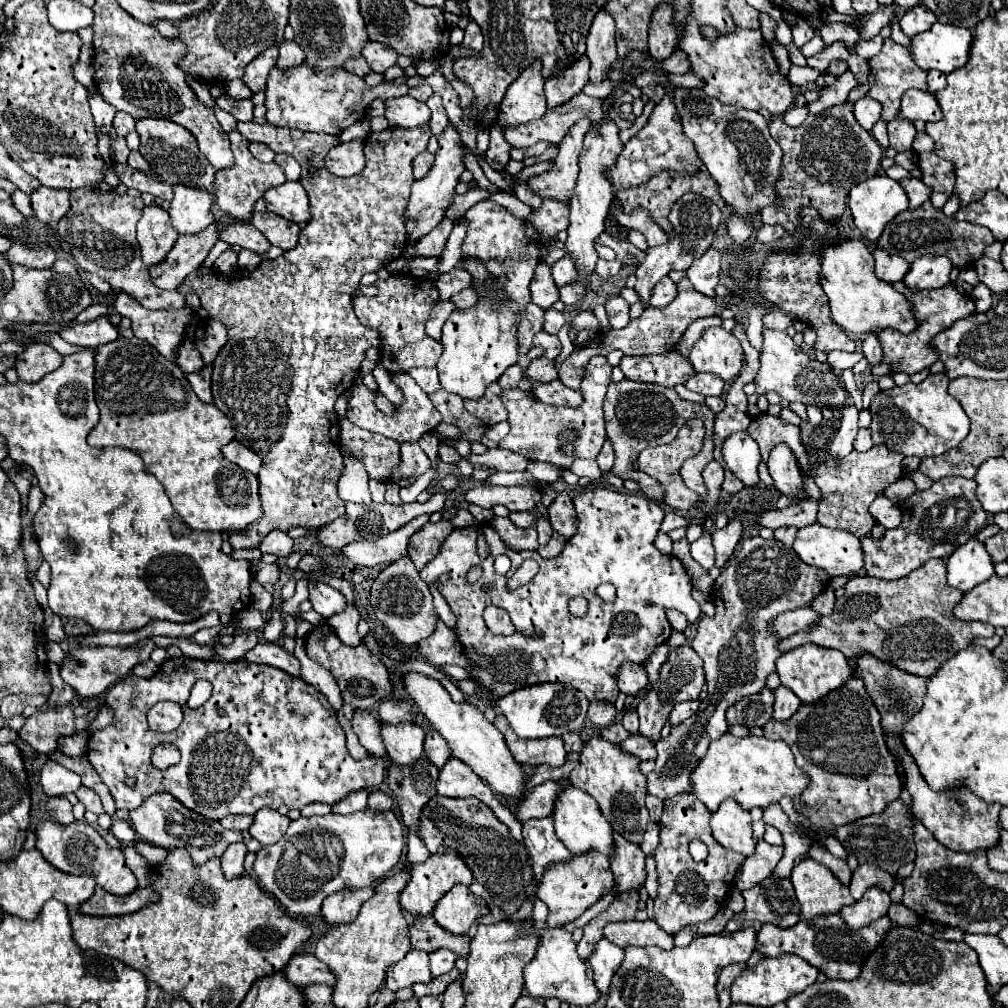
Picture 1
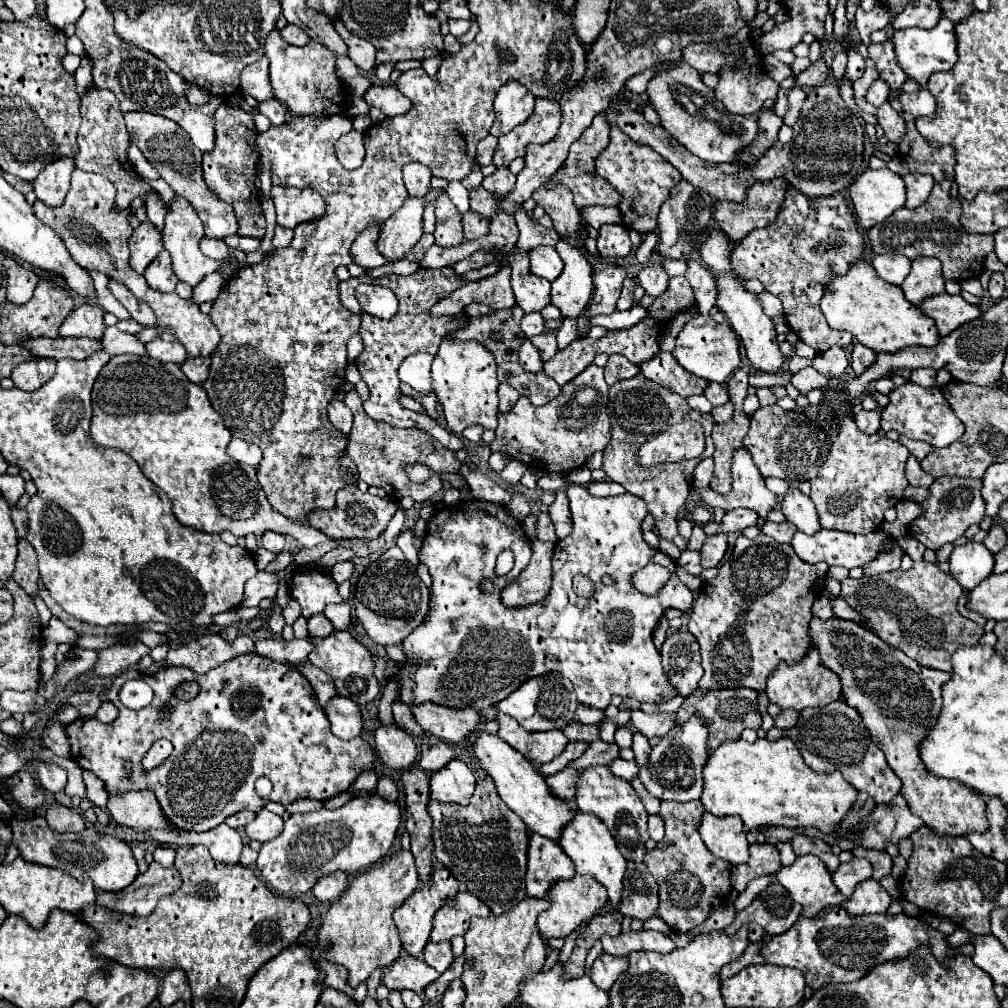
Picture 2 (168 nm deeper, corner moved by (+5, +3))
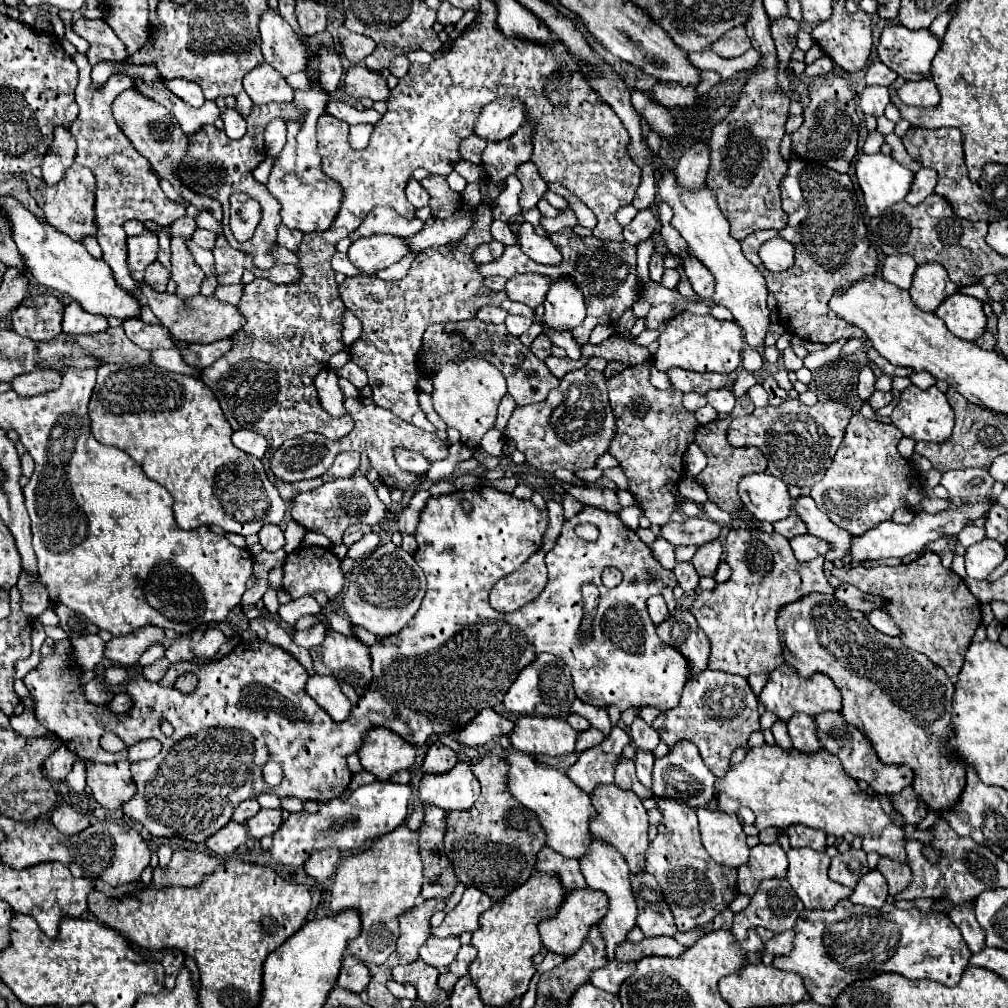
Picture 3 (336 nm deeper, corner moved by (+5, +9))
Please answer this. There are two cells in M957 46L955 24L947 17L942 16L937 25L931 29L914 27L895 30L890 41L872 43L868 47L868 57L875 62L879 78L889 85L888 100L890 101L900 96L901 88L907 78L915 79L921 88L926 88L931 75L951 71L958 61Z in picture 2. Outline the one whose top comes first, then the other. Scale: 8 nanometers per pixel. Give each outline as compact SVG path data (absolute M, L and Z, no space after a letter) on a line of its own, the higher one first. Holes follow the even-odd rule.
M942 16L935 27L931 29L908 28L895 30L891 35L895 46L896 59L908 78L915 79L921 88L926 88L931 75L938 72L951 71L958 61L957 36L955 24Z
M886 40L882 43L872 43L868 47L868 57L871 58L872 62L875 62L879 78L889 85L888 100L894 100L894 98L900 96L901 88L907 81L908 75L899 66L893 42Z

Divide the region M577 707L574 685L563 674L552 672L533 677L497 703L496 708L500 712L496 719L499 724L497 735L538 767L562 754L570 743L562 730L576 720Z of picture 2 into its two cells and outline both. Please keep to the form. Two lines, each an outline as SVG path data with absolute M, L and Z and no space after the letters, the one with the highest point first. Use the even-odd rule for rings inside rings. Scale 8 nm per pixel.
M556 672L528 679L496 705L500 714L512 717L524 730L529 732L563 730L563 727L576 720L577 707L578 699L573 683L563 674Z
M500 714L496 722L499 724L497 735L536 767L558 757L570 743L562 730L529 732L504 714Z

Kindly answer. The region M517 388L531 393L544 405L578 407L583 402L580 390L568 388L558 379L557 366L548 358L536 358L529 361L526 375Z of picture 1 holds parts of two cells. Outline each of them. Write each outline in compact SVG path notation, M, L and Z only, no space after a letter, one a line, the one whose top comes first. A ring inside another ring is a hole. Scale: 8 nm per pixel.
M544 357L536 358L529 361L526 375L521 378L517 388L524 393L531 393L533 382L548 382L555 379L558 379L555 362Z
M560 379L533 382L531 394L537 398L537 401L544 402L544 405L574 408L581 406L583 402L580 390L568 388Z

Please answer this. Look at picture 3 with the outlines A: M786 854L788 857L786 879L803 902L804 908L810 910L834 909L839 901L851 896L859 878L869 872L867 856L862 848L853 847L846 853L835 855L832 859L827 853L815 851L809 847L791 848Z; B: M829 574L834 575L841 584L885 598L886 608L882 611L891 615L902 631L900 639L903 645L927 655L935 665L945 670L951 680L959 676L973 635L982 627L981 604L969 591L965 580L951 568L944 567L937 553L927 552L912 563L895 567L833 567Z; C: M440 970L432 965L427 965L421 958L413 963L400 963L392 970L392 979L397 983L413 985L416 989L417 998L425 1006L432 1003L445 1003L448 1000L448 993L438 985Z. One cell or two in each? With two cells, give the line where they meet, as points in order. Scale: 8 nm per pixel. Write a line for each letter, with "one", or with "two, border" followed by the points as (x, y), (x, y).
A: two, border (831, 859), (827, 875), (834, 882), (853, 889)
B: one
C: one

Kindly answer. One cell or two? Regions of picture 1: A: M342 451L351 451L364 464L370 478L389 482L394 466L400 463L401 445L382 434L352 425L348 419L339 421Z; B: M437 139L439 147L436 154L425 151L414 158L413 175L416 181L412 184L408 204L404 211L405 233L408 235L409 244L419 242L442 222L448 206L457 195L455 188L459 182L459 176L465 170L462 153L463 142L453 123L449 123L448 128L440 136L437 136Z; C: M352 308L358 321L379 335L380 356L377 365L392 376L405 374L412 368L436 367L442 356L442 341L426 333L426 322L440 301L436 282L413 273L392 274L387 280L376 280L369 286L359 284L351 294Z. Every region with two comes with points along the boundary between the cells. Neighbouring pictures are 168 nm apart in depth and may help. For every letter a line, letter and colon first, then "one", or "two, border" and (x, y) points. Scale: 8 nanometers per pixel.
A: one
B: two, border (435, 154), (431, 167), (421, 178), (416, 180)
C: one

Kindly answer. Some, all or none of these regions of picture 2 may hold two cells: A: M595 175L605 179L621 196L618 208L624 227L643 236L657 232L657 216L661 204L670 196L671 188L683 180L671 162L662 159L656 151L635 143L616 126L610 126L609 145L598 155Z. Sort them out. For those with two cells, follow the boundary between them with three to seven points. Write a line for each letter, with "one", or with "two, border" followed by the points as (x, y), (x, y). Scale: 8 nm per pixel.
A: one

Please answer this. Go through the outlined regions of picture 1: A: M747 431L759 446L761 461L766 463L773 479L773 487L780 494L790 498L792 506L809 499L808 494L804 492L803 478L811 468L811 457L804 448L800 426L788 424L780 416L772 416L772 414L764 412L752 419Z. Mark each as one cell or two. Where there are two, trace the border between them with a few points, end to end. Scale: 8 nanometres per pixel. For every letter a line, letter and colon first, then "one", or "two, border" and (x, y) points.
A: two, border (766, 464), (770, 451), (777, 444), (784, 444), (795, 458), (798, 469), (804, 474)

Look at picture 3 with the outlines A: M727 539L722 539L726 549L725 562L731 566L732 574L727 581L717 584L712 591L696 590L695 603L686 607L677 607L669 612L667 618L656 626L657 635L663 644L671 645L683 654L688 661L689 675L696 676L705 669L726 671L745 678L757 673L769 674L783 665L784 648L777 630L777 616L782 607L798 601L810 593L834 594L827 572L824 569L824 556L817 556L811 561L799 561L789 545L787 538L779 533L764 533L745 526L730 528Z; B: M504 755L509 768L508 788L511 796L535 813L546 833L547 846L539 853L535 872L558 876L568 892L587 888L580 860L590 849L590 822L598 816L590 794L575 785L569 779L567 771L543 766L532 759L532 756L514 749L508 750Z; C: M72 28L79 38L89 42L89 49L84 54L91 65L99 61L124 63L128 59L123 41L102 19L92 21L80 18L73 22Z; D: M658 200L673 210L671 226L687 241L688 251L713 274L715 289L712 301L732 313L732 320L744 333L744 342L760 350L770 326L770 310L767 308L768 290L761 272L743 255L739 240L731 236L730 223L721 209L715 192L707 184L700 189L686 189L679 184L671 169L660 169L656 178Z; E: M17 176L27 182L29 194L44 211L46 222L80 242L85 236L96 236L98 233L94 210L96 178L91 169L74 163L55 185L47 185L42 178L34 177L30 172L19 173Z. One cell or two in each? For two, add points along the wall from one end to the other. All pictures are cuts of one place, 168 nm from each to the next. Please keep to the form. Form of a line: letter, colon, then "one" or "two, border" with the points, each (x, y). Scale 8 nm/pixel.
A: two, border (689, 606), (690, 612), (709, 641), (708, 667)
B: two, border (547, 846), (550, 846), (564, 856), (579, 860)
C: one
D: one
E: one

